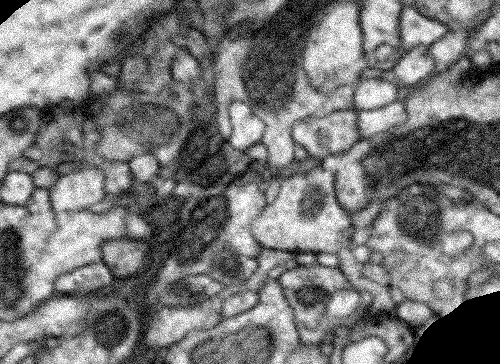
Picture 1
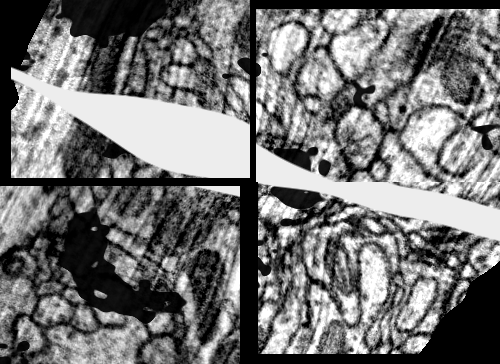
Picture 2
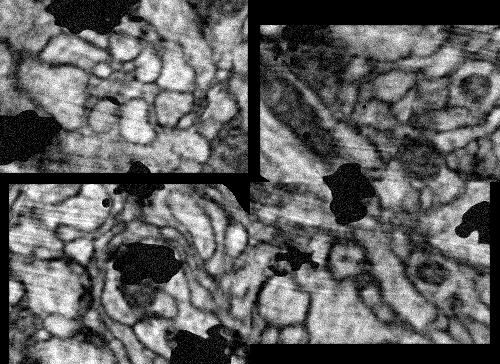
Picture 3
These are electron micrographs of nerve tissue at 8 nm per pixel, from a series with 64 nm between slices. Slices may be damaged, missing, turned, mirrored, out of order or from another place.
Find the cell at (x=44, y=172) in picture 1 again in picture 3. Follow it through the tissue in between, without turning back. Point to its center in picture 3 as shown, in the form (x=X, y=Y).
(x=269, y=338)

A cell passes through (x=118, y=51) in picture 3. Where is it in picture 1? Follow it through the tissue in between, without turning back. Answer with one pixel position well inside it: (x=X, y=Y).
(x=417, y=65)

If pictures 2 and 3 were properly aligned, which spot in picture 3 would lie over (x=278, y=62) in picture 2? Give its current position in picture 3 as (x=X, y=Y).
(x=143, y=135)

